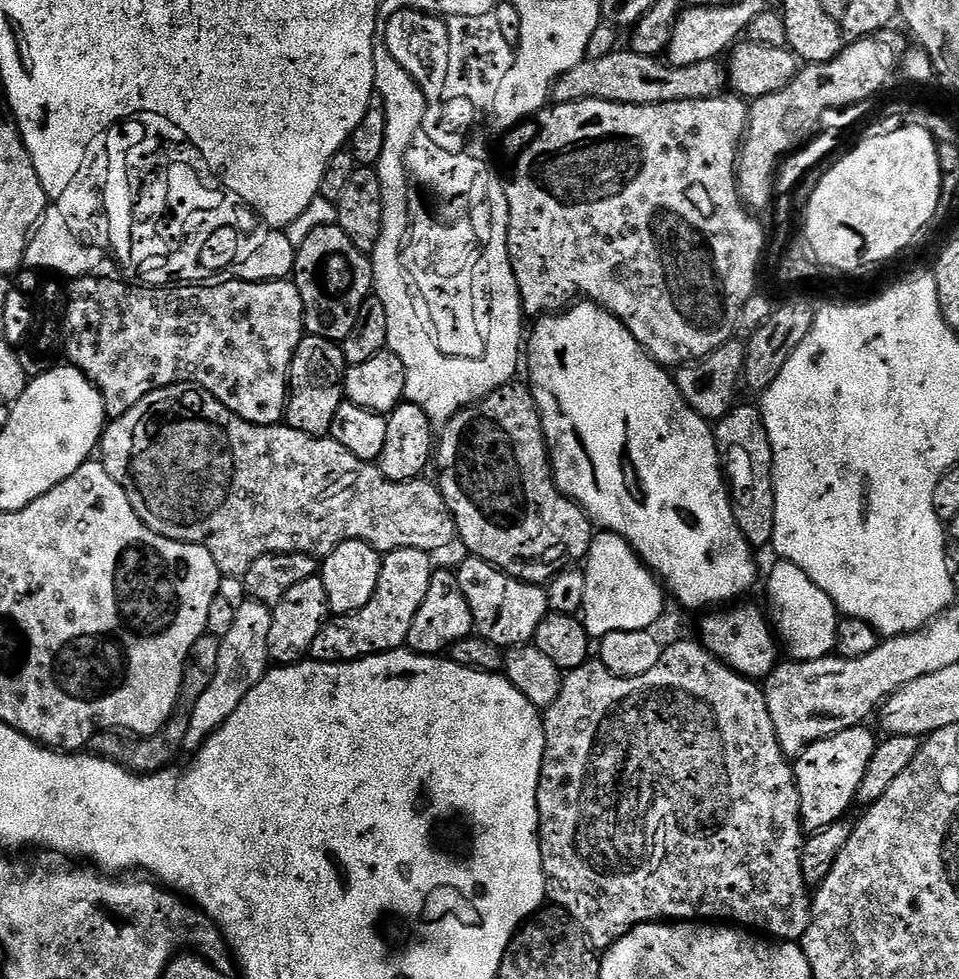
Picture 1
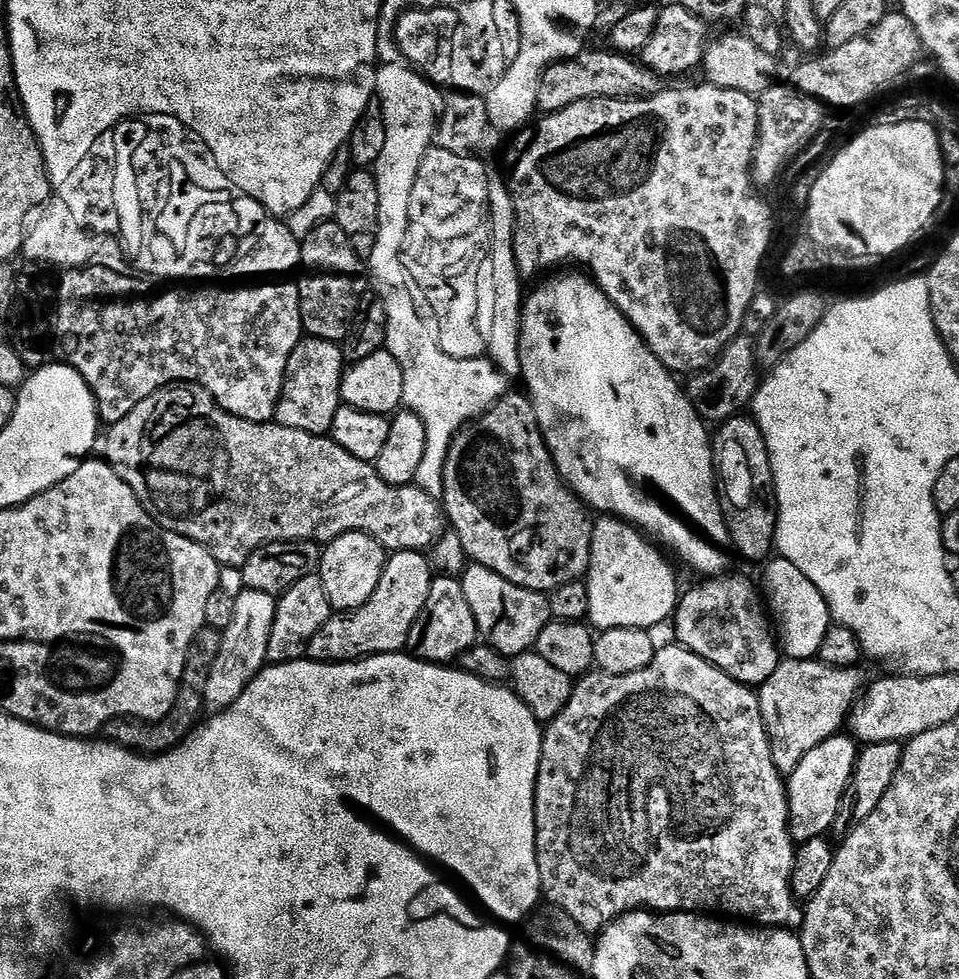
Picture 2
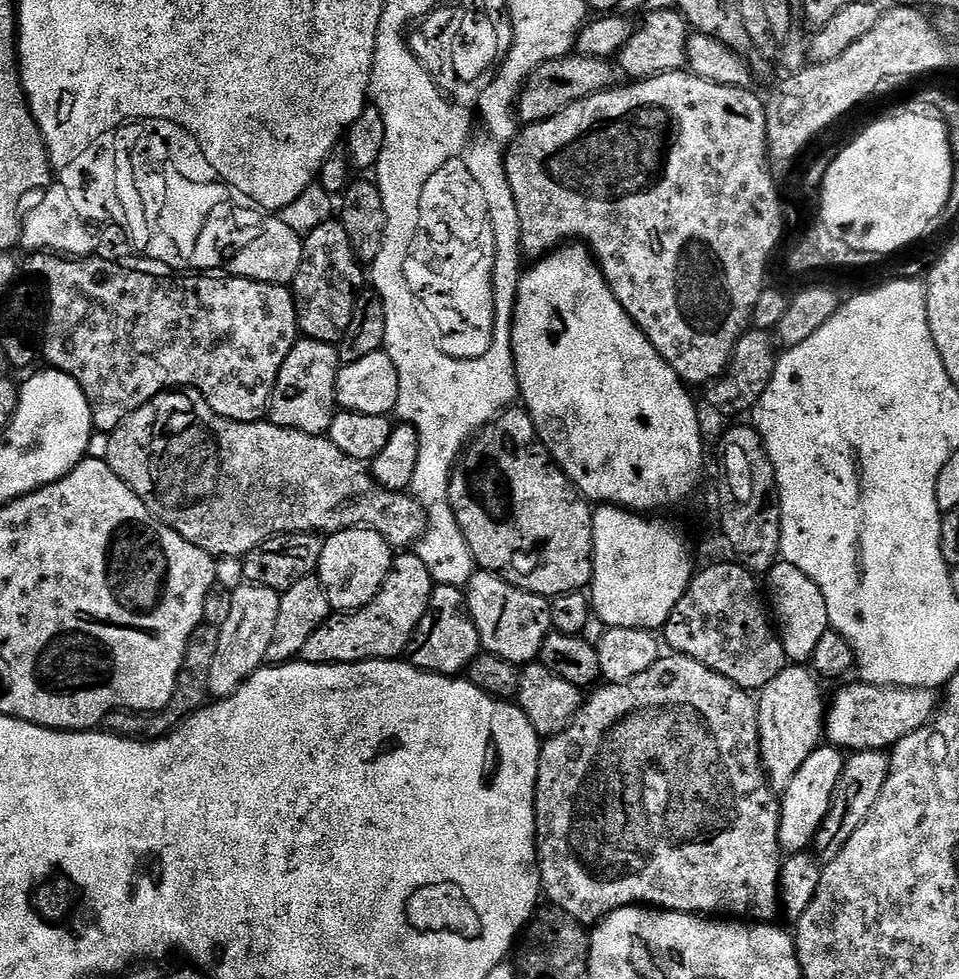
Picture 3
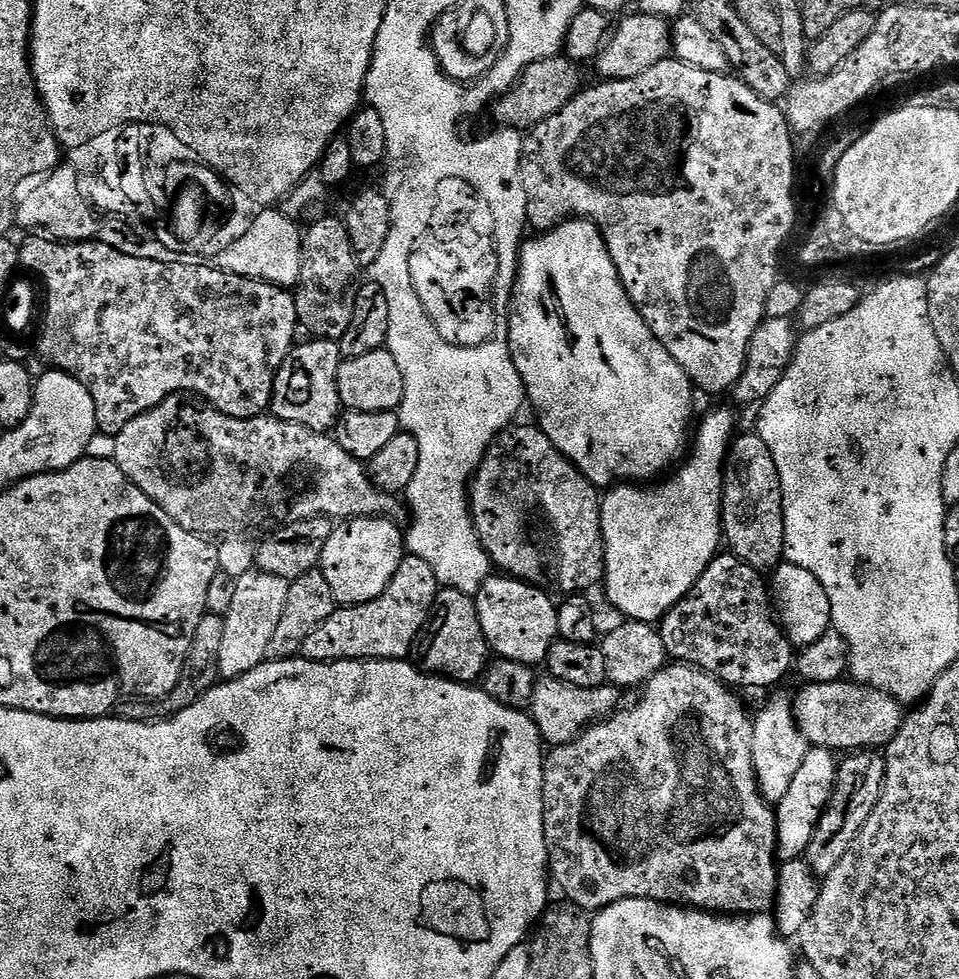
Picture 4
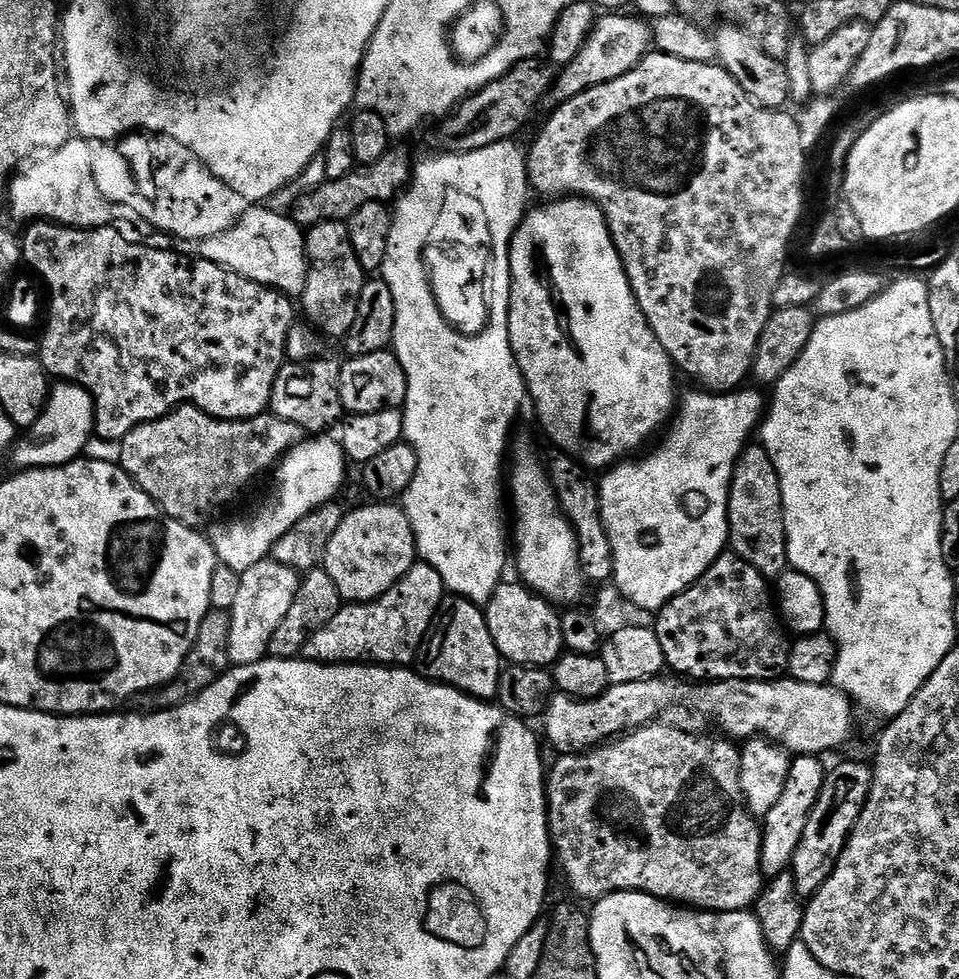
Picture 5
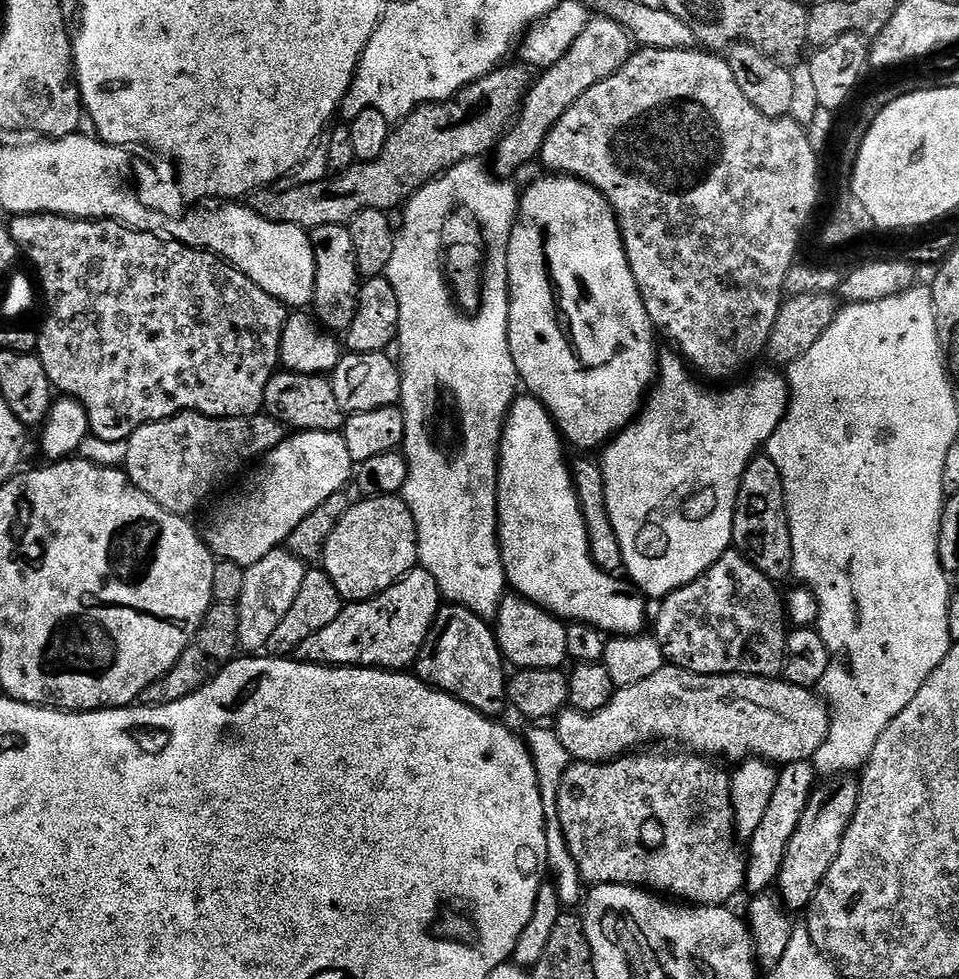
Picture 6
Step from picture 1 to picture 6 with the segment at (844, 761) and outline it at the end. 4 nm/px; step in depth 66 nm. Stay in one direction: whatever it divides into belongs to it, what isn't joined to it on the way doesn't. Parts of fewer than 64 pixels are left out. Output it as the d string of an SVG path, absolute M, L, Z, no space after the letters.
M806 760L785 764L777 771L774 794L770 797L770 807L766 810L758 830L754 830L754 834L747 841L744 888L750 890L749 893L769 891L777 883L783 858L786 855L787 843L790 842L790 838L794 838L794 830L798 830L798 822L817 784L818 773Z

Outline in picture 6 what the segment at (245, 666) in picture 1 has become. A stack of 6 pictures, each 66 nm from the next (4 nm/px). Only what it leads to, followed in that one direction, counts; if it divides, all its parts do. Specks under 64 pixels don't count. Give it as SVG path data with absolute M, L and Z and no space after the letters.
M283 547L276 548L266 558L247 565L244 573L246 582L242 585L242 598L238 605L238 638L245 653L256 654L267 649L274 629L286 618L306 571L305 561L299 560L293 552Z

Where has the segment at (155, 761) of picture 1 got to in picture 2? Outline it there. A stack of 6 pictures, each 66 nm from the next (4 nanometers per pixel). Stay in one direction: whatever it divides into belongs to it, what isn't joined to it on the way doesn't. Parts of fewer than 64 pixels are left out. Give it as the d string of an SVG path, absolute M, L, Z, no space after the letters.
M209 650L205 654L204 660L198 661L196 664L196 656L188 655L184 673L180 679L180 689L170 714L166 714L160 720L151 722L141 722L131 718L109 720L102 729L103 739L110 740L114 744L121 744L123 748L130 748L134 752L149 756L158 756L161 752L169 752L171 748L177 748L192 733L193 728L196 727L201 719L200 711L202 713L205 711L204 695L206 694L206 682L210 678L210 670L214 666L215 657L215 651Z

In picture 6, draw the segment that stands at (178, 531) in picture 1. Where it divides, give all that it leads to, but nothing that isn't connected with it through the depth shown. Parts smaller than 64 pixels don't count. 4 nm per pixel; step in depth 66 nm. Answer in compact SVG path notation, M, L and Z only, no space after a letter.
M180 412L169 420L156 420L153 424L143 424L134 430L127 439L126 458L122 468L132 479L132 484L142 490L142 494L154 498L154 502L158 502L158 506L170 514L188 518L215 488L222 487L231 476L238 475L251 460L259 461L267 456L271 448L282 443L285 435L285 425L267 414L243 420L218 420L214 416L203 416L200 412Z

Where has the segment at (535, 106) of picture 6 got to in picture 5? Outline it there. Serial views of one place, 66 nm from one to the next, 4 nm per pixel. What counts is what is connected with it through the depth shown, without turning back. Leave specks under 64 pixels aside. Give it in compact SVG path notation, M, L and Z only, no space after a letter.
M604 14L597 19L592 32L586 38L582 50L574 58L574 62L563 65L552 85L550 100L553 105L565 104L570 98L578 98L586 90L599 84L614 82L614 78L622 78L622 74L630 74L638 62L654 48L654 32L647 19L639 15Z

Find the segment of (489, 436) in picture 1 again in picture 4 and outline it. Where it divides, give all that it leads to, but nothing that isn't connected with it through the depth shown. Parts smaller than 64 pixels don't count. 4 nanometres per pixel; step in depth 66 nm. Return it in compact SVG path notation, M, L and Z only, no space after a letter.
M517 423L493 440L470 481L470 507L478 538L501 573L543 585L540 556L524 537L524 496L540 507L552 531L552 549L544 556L548 580L564 594L584 594L604 583L604 535L600 517L601 489L583 476L556 449L538 426Z

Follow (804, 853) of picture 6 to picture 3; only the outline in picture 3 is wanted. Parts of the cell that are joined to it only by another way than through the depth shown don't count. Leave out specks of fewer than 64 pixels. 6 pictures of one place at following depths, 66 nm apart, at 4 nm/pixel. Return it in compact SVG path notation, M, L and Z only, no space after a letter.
M862 750L851 753L845 759L842 778L836 787L832 805L814 841L815 849L819 853L833 856L840 852L842 846L846 846L850 838L854 838L854 830L858 830L858 826L866 822L870 810L874 810L882 794L882 786L886 786L886 778L891 765L892 761L887 751Z

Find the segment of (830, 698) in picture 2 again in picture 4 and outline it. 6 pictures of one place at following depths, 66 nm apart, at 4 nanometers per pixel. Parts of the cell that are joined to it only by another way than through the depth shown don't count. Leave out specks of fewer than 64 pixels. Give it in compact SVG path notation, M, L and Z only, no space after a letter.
M776 696L760 713L755 713L752 722L752 757L756 781L764 801L775 806L782 802L782 798L786 798L786 793L790 791L790 785L794 783L794 777L802 767L809 747L808 739L796 725L794 704L789 697L787 700L784 696Z

